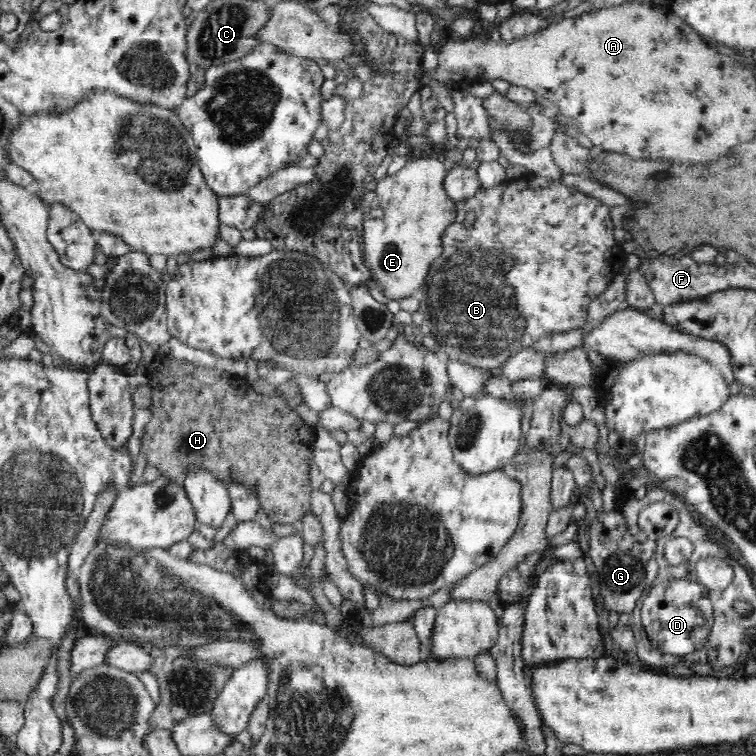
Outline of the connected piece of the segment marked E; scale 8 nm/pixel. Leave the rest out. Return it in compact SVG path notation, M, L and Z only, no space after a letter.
M436 157L410 159L404 167L395 174L386 175L376 184L378 208L382 208L384 218L363 220L362 235L364 238L364 263L371 270L370 282L380 286L388 300L407 299L421 292L424 279L427 277L432 262L440 256L442 243L440 236L449 224L456 218L454 200L442 186L442 180L447 176L447 166L444 160Z

